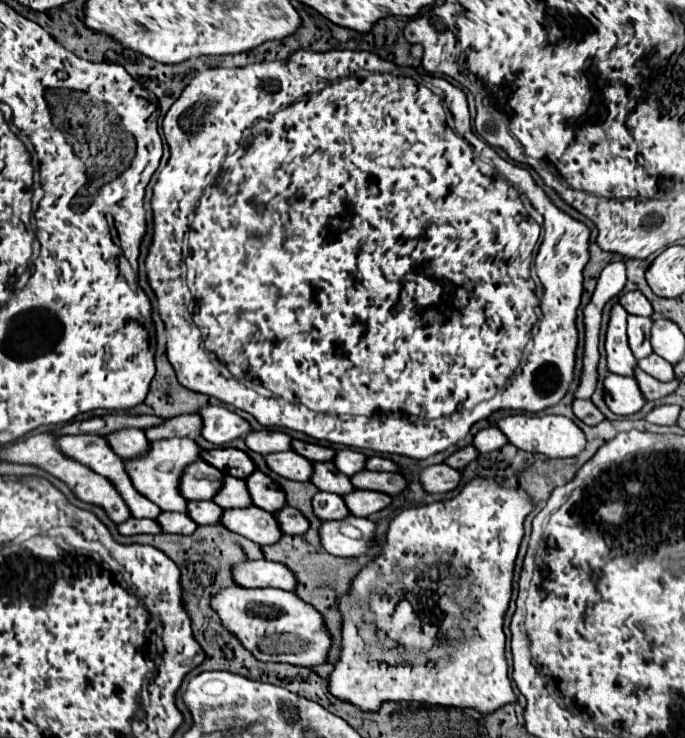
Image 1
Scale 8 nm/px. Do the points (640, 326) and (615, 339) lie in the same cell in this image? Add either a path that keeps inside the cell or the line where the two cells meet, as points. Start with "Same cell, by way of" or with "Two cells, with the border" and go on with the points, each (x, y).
Two cells, with the border (628, 314), (626, 320), (626, 334), (628, 337), (628, 344), (630, 350), (633, 352), (634, 358), (638, 360)

